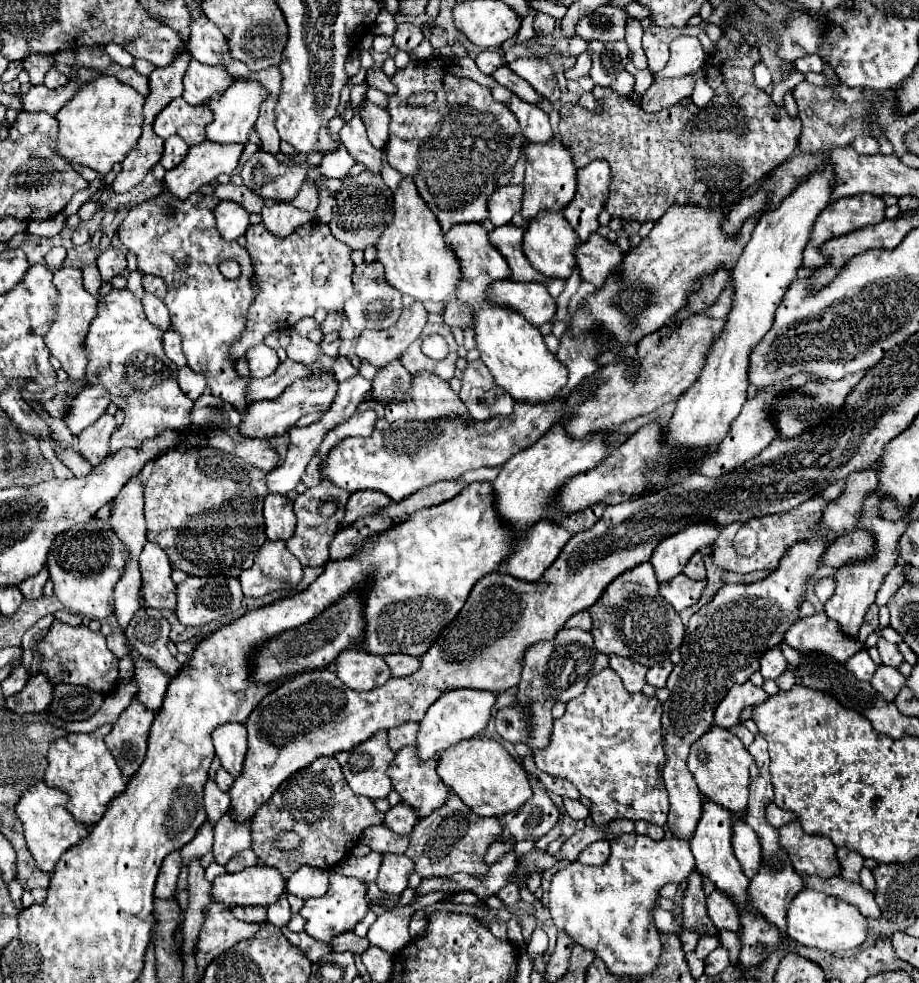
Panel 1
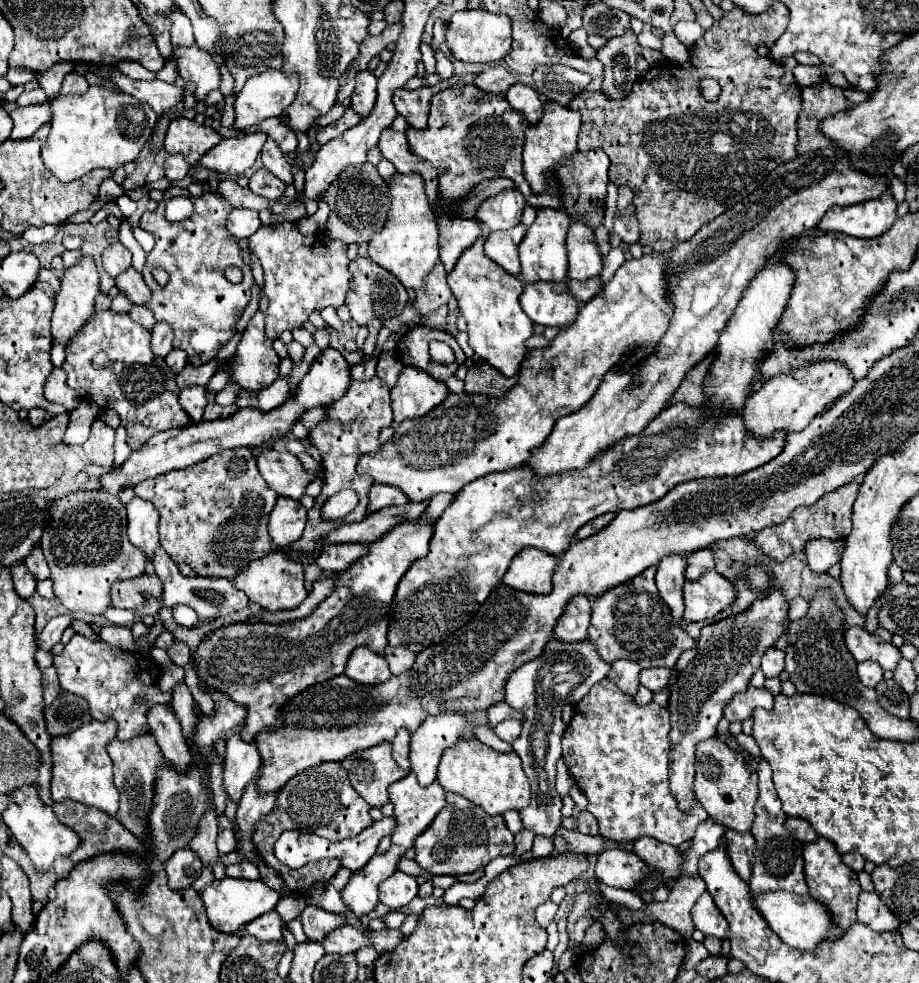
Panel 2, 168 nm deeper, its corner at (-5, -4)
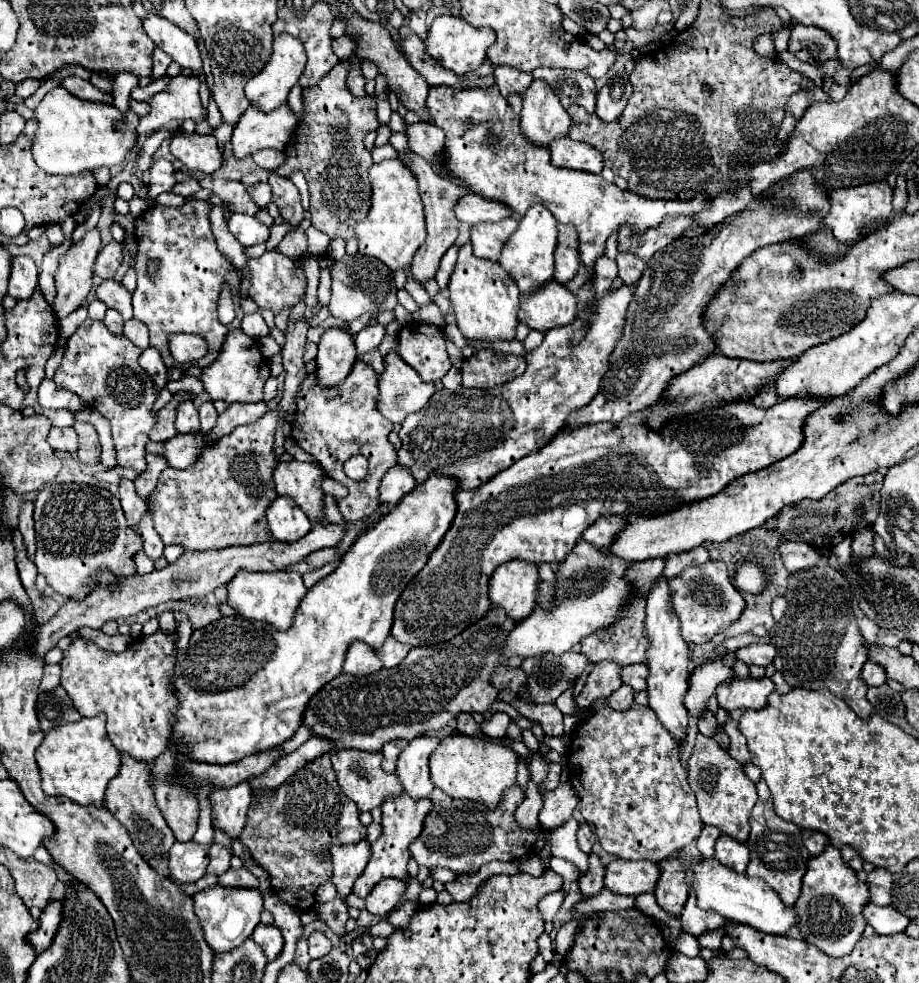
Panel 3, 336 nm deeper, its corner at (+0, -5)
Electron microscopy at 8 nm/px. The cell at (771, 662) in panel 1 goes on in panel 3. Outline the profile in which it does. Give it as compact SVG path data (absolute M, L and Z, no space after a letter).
M749 644L745 648L739 648L735 654L745 664L769 666L775 660L775 646L773 644Z

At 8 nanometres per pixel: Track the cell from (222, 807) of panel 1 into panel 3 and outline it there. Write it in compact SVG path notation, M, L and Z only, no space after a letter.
M211 844L207 874L215 874L215 876L223 874L229 868L229 860L231 860L231 852L223 844Z

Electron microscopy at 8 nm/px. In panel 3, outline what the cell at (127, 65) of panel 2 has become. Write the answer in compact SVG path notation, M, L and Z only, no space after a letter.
M119 72L115 74L113 82L113 104L119 110L129 110L129 92L139 86L139 76L131 72Z

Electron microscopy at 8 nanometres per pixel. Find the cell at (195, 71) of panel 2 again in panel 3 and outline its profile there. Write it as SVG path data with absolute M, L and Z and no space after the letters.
M149 14L143 18L145 32L151 36L151 40L173 58L181 68L191 68L195 74L201 72L201 54L195 44L195 40L183 32L179 26L169 22L167 18L161 18L157 14Z

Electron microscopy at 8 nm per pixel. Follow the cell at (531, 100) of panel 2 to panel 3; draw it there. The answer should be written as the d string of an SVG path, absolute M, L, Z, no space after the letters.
M497 66L497 88L505 98L509 98L511 94L523 96L525 90L531 86L531 82L533 82L531 74Z

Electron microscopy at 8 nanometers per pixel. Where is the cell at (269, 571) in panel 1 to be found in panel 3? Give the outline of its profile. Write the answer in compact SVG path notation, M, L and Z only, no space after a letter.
M239 570L239 574L227 582L227 602L233 606L243 618L251 620L267 620L277 630L287 630L293 622L295 610L303 596L307 594L307 588L303 586L301 574L295 570L281 570L281 572L247 572Z

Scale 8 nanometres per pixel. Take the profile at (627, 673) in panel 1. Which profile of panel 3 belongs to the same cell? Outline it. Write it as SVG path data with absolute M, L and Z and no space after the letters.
M597 662L593 664L591 672L587 674L585 686L581 688L579 696L575 698L579 708L589 708L599 696L611 696L619 686L621 680L621 666L615 662Z

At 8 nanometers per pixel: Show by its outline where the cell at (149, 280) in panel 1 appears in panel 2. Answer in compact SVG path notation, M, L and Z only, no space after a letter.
M128 267L124 273L120 273L120 277L116 277L116 287L134 305L144 305L150 297L150 289L146 287L142 275L134 267Z

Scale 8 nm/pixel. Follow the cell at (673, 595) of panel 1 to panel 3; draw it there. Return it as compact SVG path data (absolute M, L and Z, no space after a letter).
M709 560L703 566L691 566L683 570L683 574L669 580L669 588L673 594L675 614L681 622L681 636L685 638L685 642L707 642L713 634L737 620L741 610L745 608L745 600L741 598L739 590L729 582L727 566L721 560Z

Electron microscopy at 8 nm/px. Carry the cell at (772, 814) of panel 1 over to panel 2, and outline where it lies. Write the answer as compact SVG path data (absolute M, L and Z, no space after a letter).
M788 819L788 821L784 823L784 827L786 827L798 841L802 841L802 843L812 843L812 841L816 841L816 831L814 831L812 825L810 825L808 821L804 821L804 819Z

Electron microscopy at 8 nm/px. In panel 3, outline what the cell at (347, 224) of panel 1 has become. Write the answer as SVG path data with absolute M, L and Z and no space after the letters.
M341 60L337 66L331 68L331 72L319 82L319 86L313 86L311 90L303 90L303 104L305 104L305 120L297 124L297 130L291 136L291 142L285 146L287 162L277 170L279 176L289 176L293 170L301 170L305 174L305 180L309 184L309 196L311 196L311 224L325 232L331 240L353 238L353 228L357 222L361 222L367 216L367 210L371 208L371 182L369 182L369 168L373 164L371 154L367 148L363 148L363 136L369 130L377 130L379 122L375 116L375 106L371 106L371 96L355 98L347 90L347 74L351 70L349 60Z

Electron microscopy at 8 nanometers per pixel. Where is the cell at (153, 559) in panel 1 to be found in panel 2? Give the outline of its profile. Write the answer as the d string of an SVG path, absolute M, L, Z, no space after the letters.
M134 497L128 505L128 537L132 545L146 551L152 559L154 551L160 547L158 539L158 511L146 499Z

